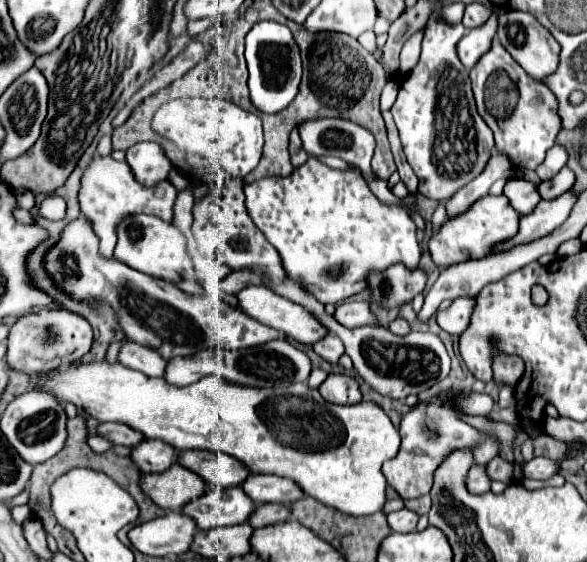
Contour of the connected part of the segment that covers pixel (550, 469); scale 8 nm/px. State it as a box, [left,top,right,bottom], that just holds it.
[522,458,558,480]

